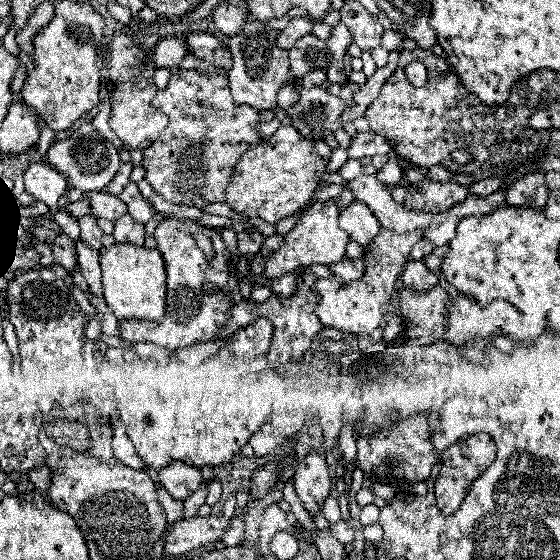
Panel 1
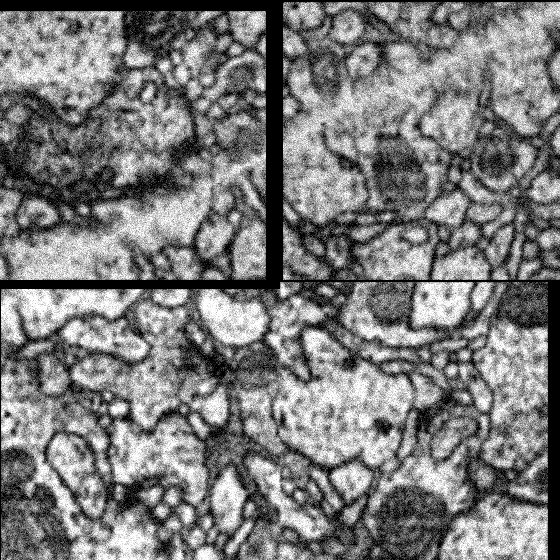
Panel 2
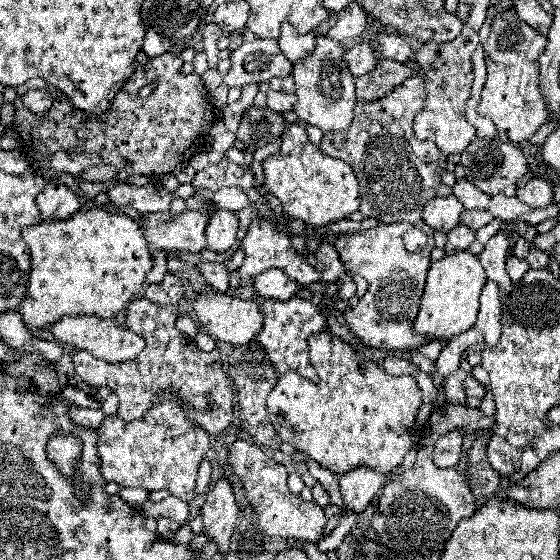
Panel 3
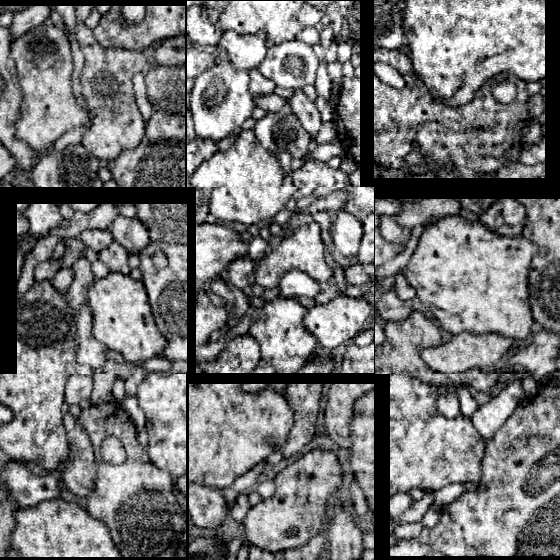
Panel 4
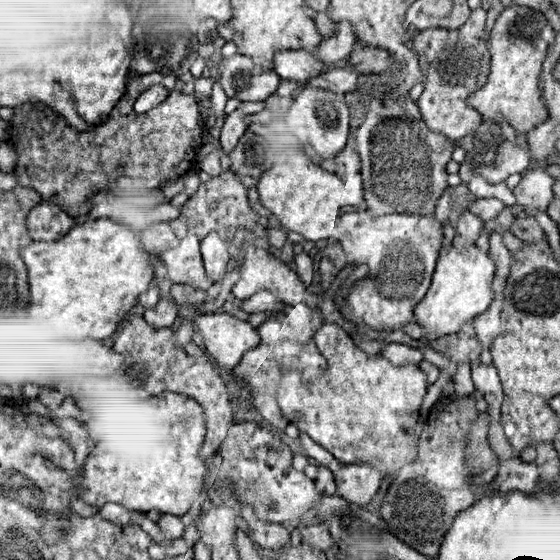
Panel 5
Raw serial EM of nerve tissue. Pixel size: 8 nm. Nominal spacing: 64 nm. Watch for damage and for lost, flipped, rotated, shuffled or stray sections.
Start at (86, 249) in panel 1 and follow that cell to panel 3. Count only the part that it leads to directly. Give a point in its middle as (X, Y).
(488, 322)

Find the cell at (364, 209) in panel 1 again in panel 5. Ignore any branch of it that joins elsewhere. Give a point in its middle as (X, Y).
(215, 254)

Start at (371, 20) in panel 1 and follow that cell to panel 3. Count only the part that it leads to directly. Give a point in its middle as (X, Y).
(212, 34)

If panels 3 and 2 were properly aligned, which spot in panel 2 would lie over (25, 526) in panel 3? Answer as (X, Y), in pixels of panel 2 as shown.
(31, 532)

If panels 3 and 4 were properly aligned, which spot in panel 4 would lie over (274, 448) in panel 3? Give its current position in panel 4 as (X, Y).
(286, 458)

